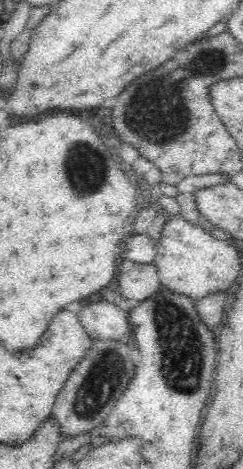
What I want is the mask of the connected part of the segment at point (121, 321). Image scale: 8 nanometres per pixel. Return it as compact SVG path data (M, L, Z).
M109 302L85 306L78 318L92 339L120 341L127 336L133 340L127 310L119 310Z

